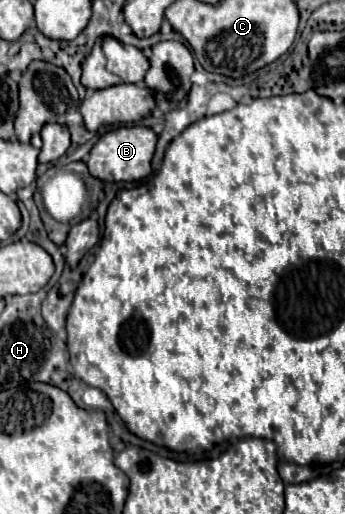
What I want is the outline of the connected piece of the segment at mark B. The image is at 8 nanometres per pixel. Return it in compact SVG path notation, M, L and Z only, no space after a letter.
M120 127L108 131L98 139L98 143L90 149L90 157L86 161L92 177L100 181L140 181L150 175L150 161L156 147L156 133L148 127Z

